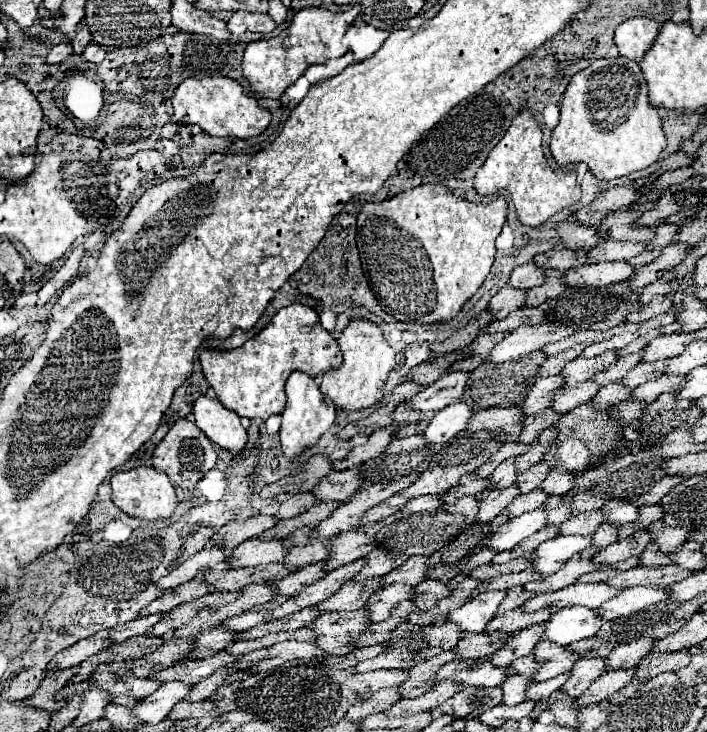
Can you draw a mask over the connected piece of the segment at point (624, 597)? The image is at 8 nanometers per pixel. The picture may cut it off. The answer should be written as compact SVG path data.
M630 587L624 589L616 599L606 601L600 607L600 613L604 613L604 619L618 619L626 617L630 613L636 613L648 605L656 605L660 601L668 601L668 587L666 589L656 589L656 587Z

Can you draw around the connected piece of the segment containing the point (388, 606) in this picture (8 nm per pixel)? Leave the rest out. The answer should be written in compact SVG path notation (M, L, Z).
M406 583L388 585L386 589L382 589L376 595L372 595L372 599L368 601L366 609L372 613L372 621L388 621L390 613L402 601L412 601L414 597L416 597L416 591L414 591L412 585L406 585Z

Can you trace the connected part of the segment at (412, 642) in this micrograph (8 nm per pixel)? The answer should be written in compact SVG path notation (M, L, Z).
M402 623L394 633L392 633L392 641L384 643L388 647L386 653L380 653L374 659L362 661L358 663L358 671L374 671L374 669L412 669L422 661L432 659L434 655L440 655L442 651L448 651L452 647L458 645L458 641L464 637L464 631L458 631L456 623L432 623L432 625L410 625L410 623Z

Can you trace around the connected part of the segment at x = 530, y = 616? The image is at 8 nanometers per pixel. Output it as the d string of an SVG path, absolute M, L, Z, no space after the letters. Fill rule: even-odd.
M514 609L514 611L506 611L498 617L494 617L488 623L486 631L506 631L506 633L514 633L514 631L522 631L530 625L536 623L544 623L548 621L558 609L544 609L544 611L536 611L536 613L528 613L522 609Z

